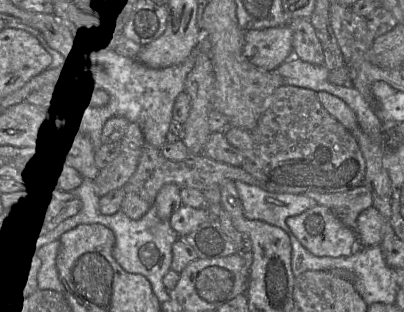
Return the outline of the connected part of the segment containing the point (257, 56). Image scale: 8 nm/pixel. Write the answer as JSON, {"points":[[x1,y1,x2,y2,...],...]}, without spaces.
{"points":[[288,24,245,32,243,55,254,66,271,71,294,55,293,30]]}

